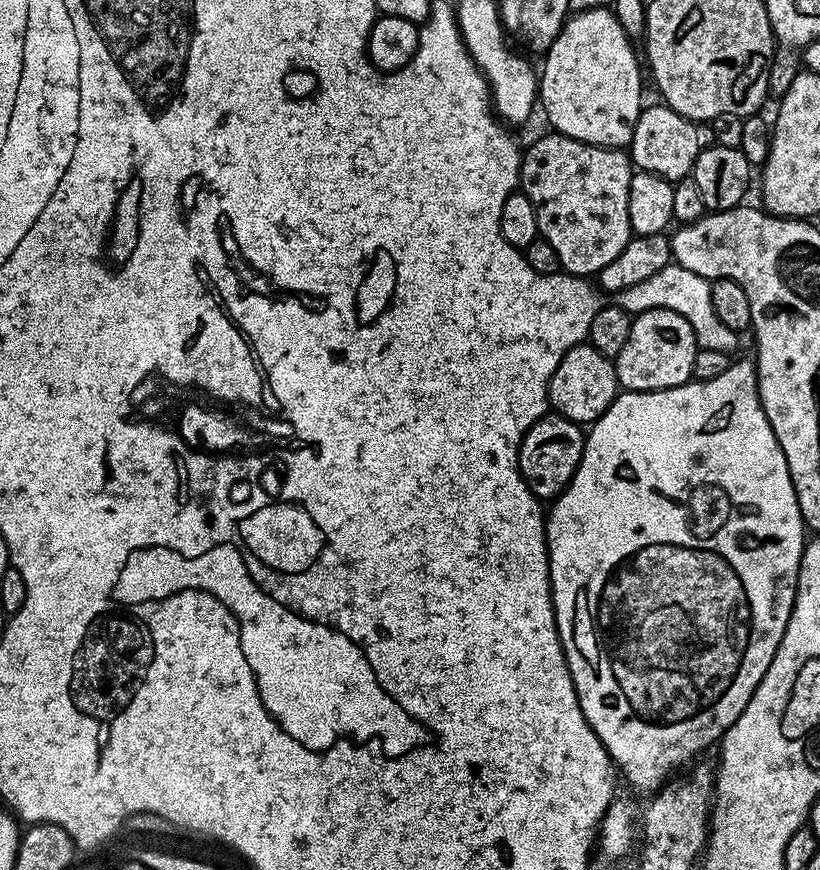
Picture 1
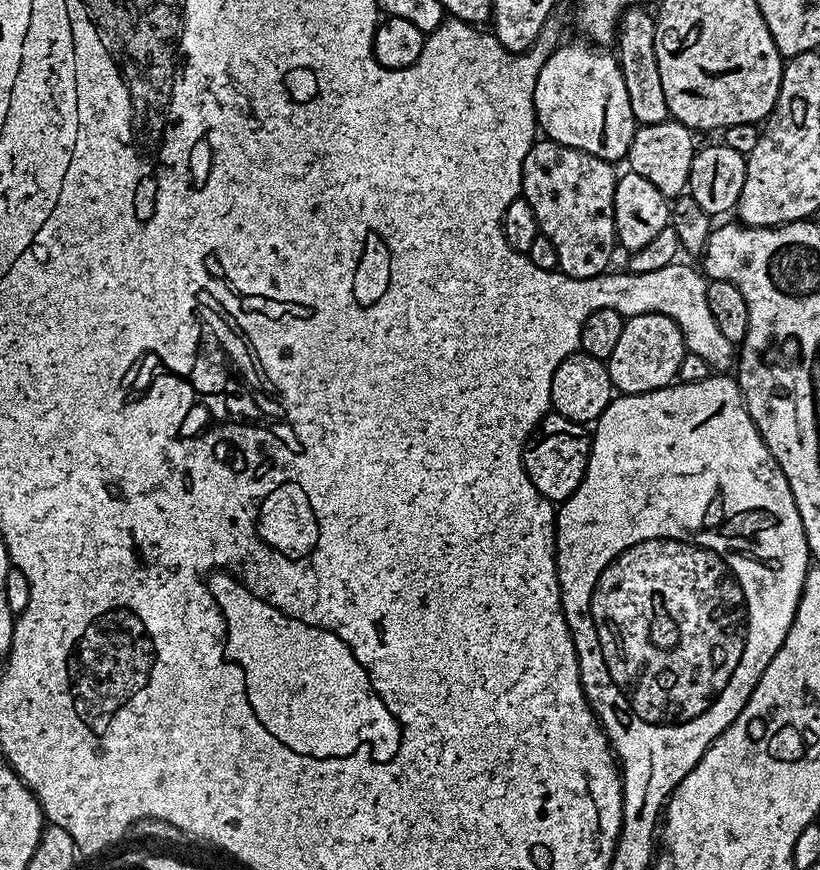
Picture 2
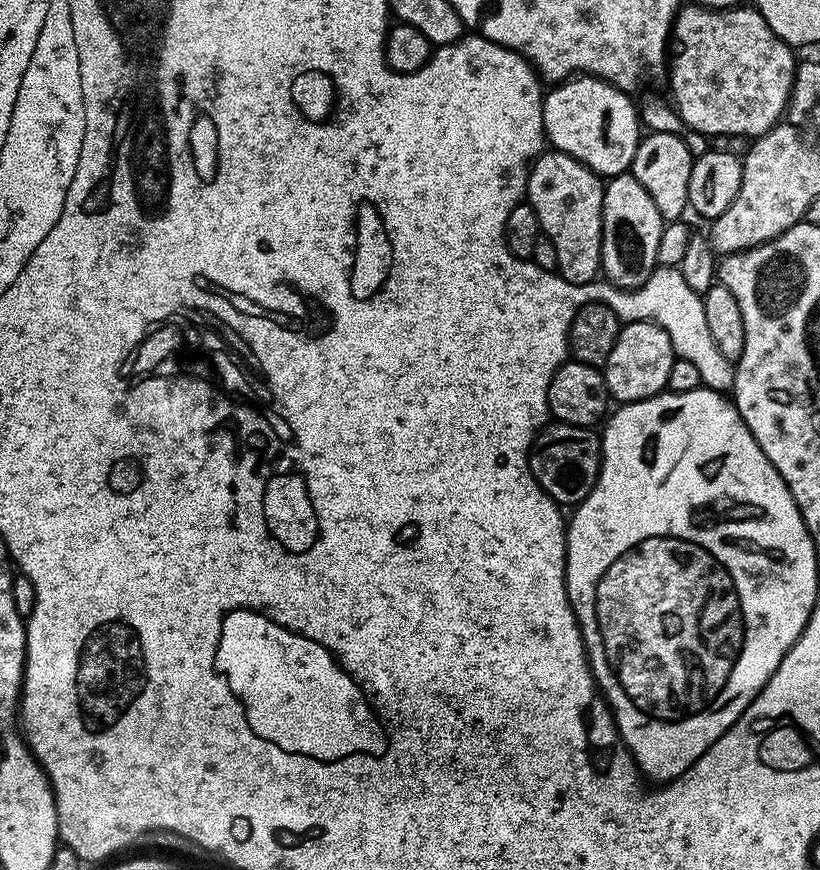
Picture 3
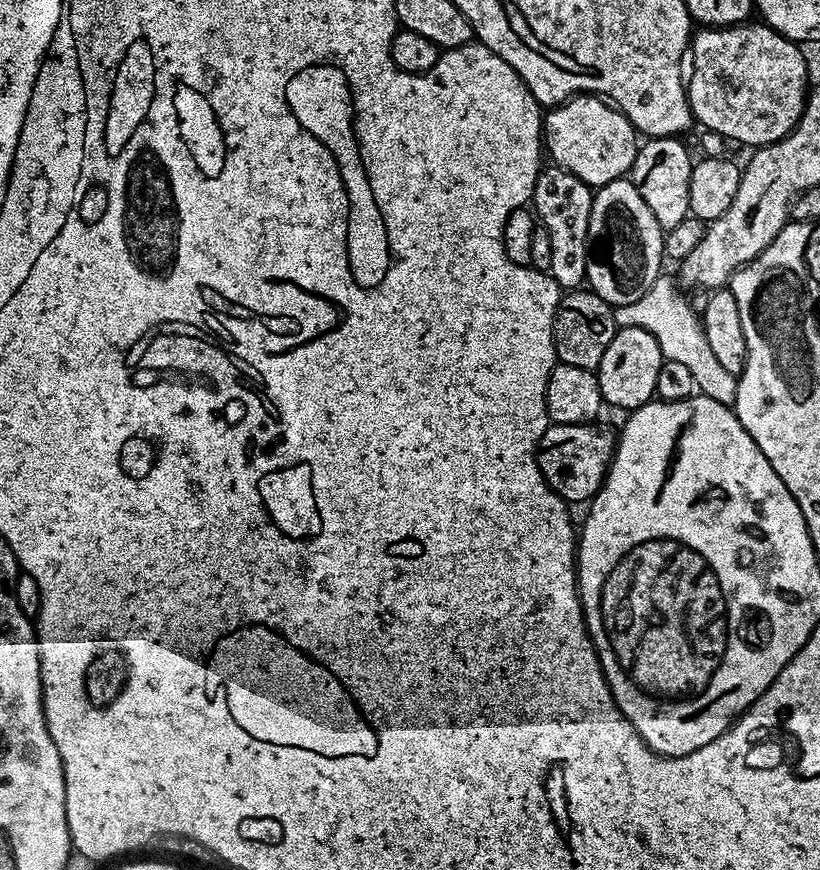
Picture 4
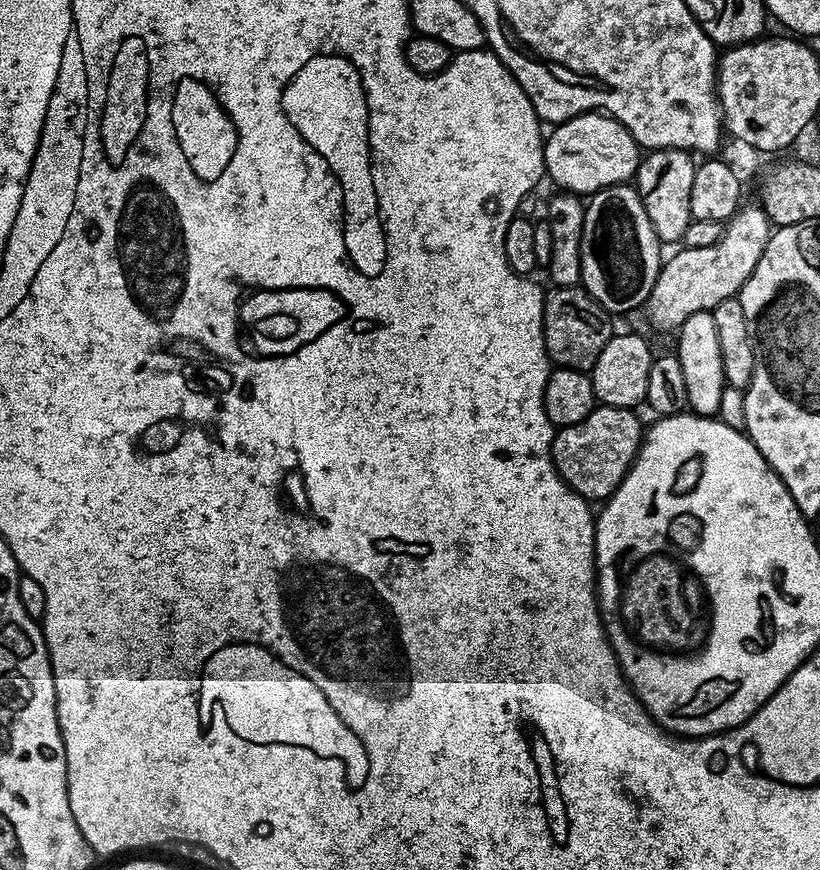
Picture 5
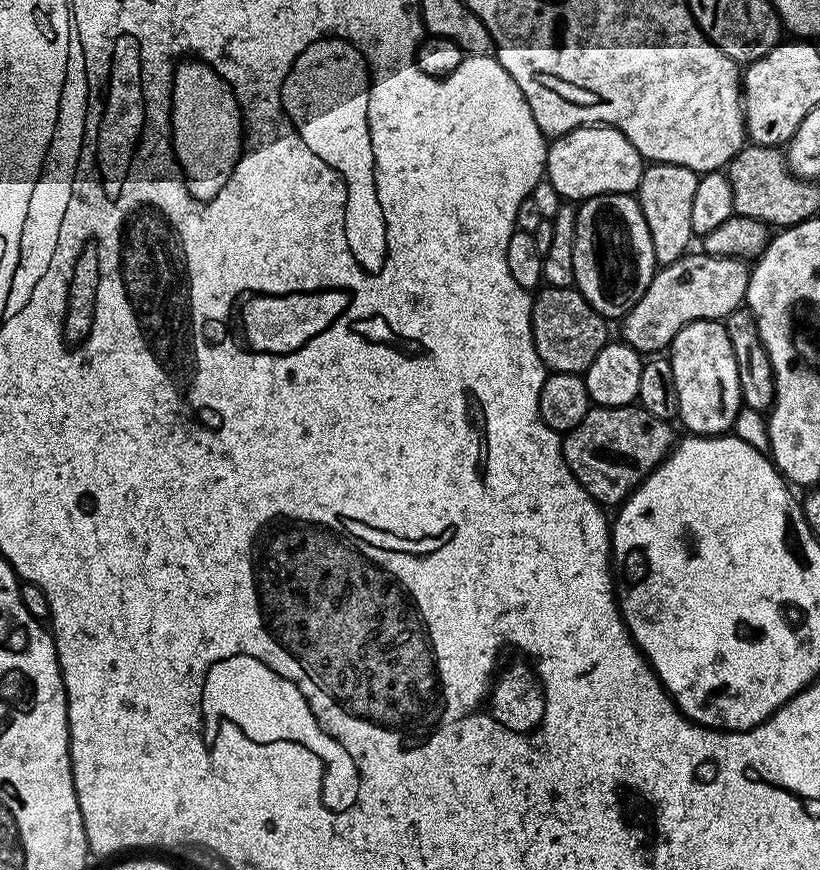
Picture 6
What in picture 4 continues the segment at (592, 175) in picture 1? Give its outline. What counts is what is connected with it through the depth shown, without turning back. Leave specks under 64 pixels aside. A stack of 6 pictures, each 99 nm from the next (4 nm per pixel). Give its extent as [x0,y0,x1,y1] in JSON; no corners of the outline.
[531,166,594,290]

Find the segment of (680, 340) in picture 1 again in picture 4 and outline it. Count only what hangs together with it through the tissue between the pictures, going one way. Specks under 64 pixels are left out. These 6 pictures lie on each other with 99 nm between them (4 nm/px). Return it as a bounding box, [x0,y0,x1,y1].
[595,327,664,410]

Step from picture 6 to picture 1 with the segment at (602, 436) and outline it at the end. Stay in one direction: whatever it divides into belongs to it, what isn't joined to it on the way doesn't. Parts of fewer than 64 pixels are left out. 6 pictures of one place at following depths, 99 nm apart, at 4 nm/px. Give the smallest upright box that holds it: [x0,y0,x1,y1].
[519,412,585,500]

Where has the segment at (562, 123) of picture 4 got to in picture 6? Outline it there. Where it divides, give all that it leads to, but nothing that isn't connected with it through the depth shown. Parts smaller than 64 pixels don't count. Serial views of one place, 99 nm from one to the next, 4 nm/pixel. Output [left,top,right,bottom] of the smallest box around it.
[546,126,646,202]

